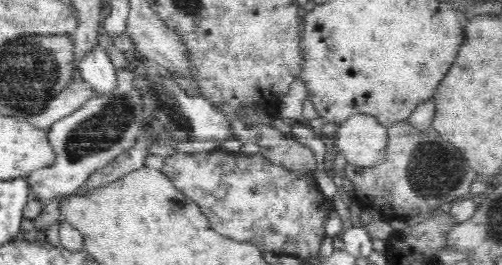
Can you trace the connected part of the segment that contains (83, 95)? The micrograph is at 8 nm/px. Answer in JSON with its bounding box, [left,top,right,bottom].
[24,79,94,131]

